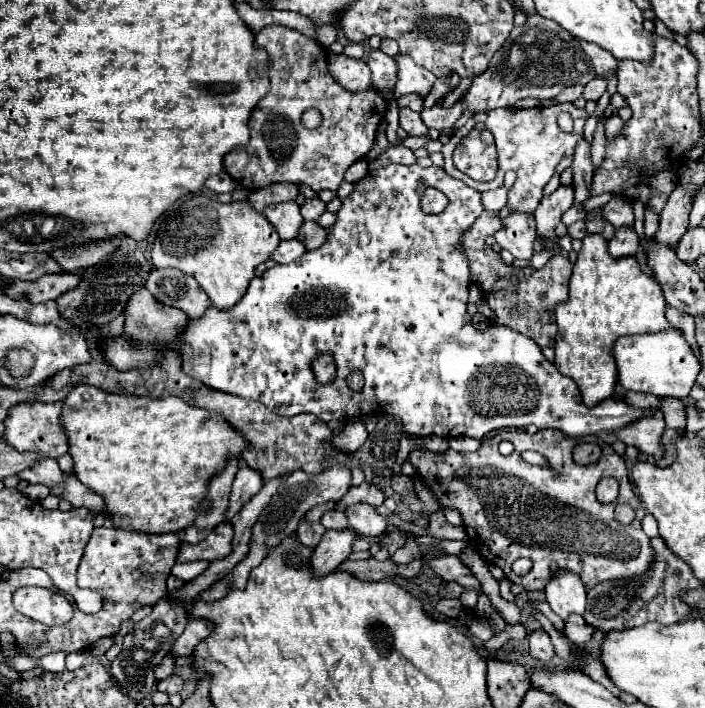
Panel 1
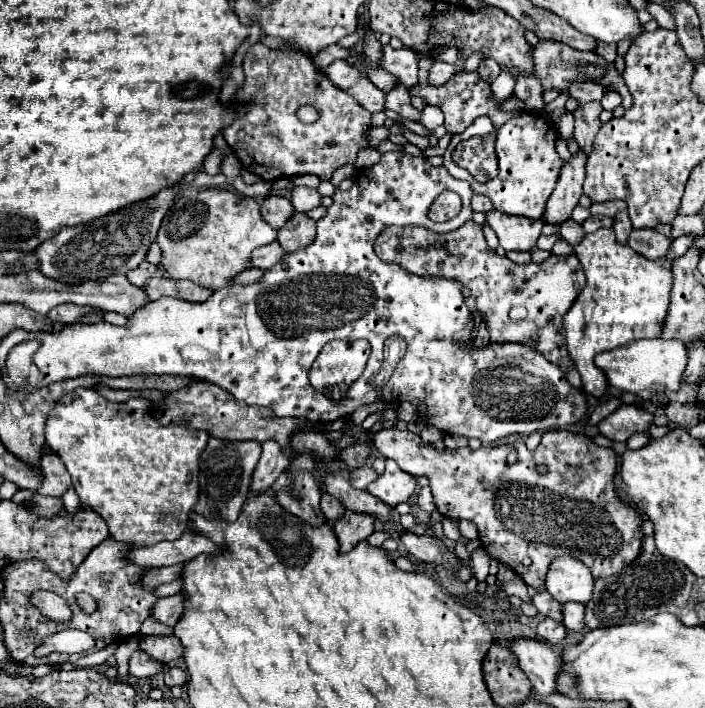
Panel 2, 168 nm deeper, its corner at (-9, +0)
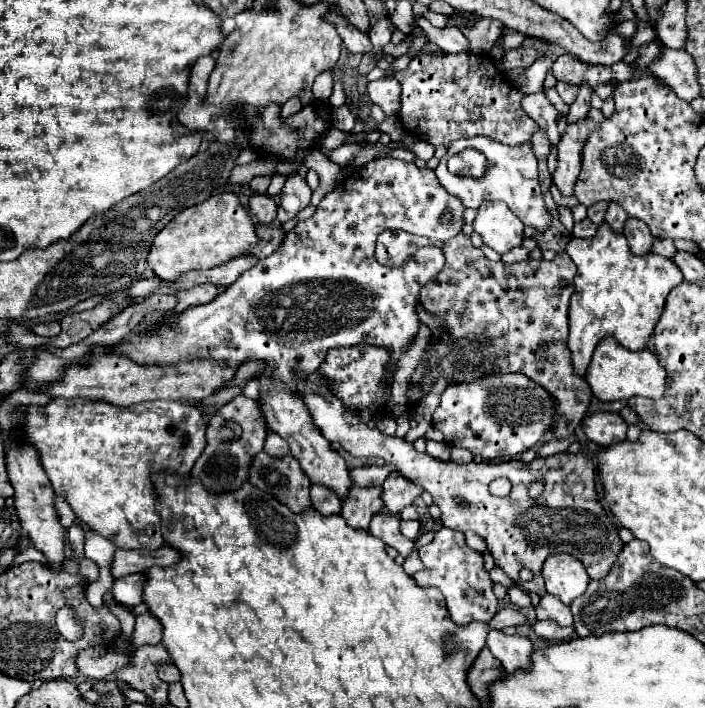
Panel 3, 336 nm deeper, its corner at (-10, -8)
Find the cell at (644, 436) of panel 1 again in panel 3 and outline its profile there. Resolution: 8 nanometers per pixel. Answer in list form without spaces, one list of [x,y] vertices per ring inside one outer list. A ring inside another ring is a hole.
[[[591,412],[589,416],[583,418],[581,424],[585,436],[593,442],[597,442],[599,446],[609,446],[609,444],[617,444],[623,442],[627,436],[627,422],[613,412]]]

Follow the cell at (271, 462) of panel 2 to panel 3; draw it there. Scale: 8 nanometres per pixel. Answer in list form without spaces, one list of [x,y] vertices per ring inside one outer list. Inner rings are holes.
[[[269,432],[267,434],[267,440],[265,440],[265,452],[271,454],[271,456],[285,456],[289,452],[289,446],[275,432]]]

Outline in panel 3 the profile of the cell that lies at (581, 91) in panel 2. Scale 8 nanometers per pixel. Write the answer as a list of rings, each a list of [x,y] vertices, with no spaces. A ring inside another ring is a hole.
[[[557,82],[555,88],[557,88],[559,96],[563,98],[563,102],[567,102],[567,104],[573,104],[573,100],[577,98],[577,92],[579,92],[579,86],[573,86],[567,82]]]

